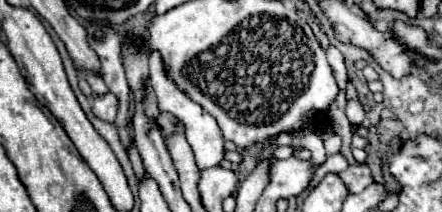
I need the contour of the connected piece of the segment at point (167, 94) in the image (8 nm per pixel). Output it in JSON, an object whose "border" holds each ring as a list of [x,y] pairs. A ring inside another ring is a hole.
{"border":[[[157,49],[149,51],[149,79],[151,79],[151,85],[155,89],[155,95],[157,95],[157,101],[159,101],[159,109],[167,111],[167,113],[173,113],[179,121],[183,121],[185,133],[187,133],[187,141],[189,141],[189,145],[193,147],[193,153],[195,153],[197,167],[199,169],[209,169],[213,165],[219,165],[223,161],[225,147],[217,121],[205,109],[201,109],[201,105],[197,105],[187,93],[181,93],[181,89],[177,89],[177,83],[167,77],[165,65],[163,65],[163,57],[157,53]]]}

